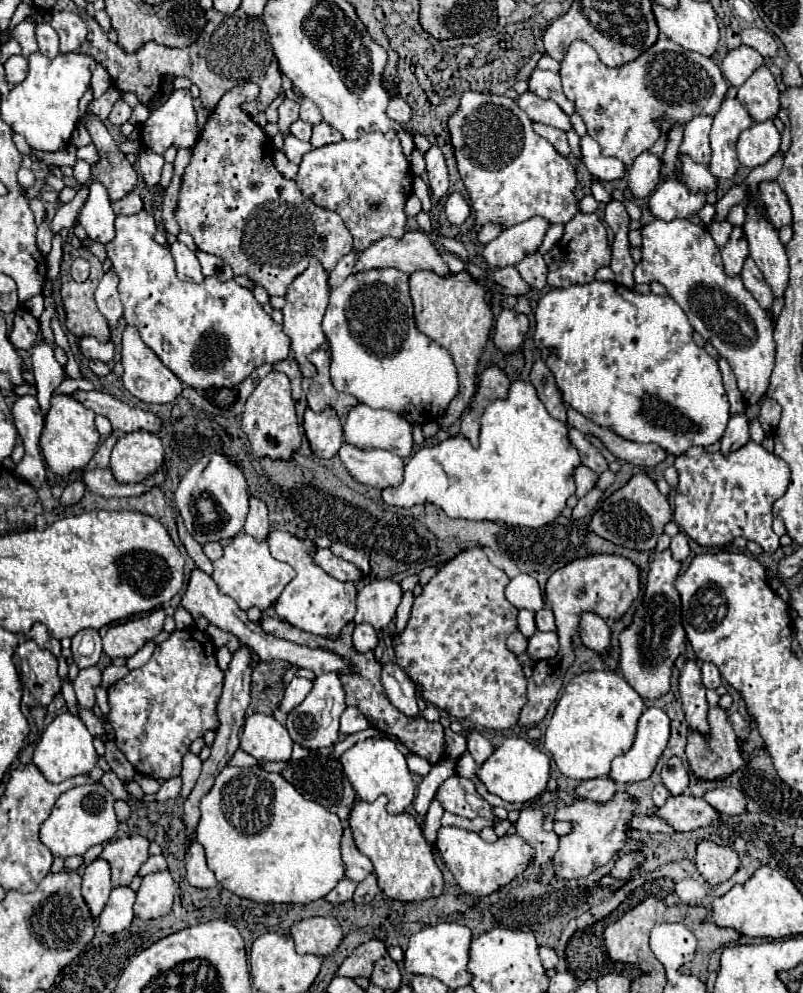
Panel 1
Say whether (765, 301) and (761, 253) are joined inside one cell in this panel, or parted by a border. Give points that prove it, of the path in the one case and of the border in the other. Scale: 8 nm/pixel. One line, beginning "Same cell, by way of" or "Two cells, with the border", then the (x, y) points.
Two cells, with the border (749, 254), (756, 262), (758, 269), (764, 274), (765, 280), (771, 287), (775, 298)

